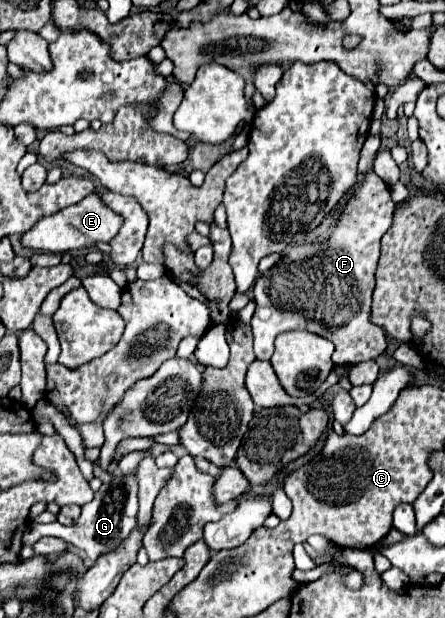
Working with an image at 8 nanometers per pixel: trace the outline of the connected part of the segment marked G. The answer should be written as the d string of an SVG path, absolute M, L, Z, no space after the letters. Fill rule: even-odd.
M117 476L111 484L103 484L101 490L95 492L95 498L81 508L81 516L75 520L75 526L63 526L57 520L51 524L31 522L23 534L23 544L33 546L43 536L59 536L69 544L77 546L89 562L95 562L99 556L119 548L129 538L135 526L137 526L137 480L135 476Z

